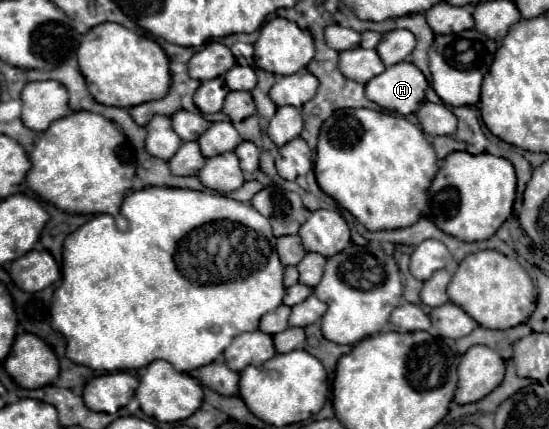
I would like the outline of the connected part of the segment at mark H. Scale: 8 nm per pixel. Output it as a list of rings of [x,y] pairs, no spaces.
[[[398,62],[366,84],[366,98],[406,116],[420,108],[426,88],[424,74],[412,62]]]

